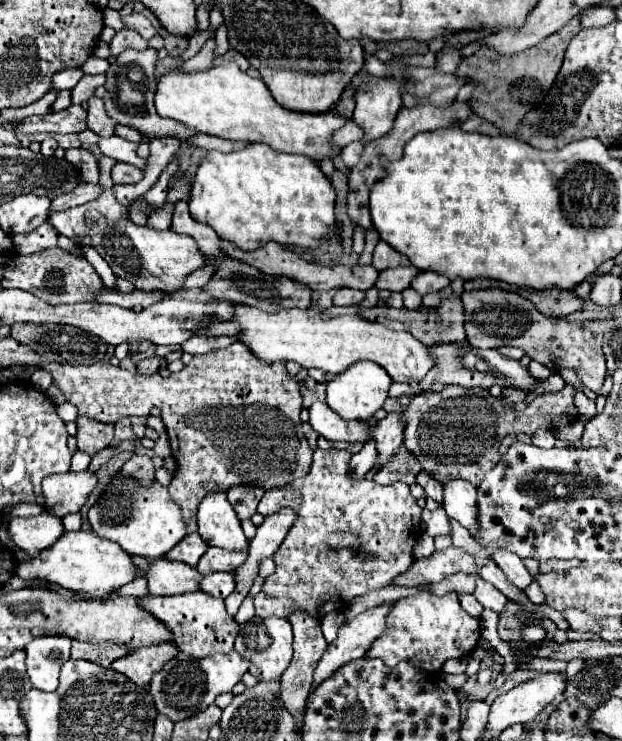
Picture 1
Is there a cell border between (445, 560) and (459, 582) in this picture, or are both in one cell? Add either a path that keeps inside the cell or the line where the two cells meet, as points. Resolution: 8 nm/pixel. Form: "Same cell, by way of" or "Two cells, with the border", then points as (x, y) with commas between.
Two cells, with the border (424, 587), (425, 584), (438, 584), (439, 582), (442, 582), (445, 578), (448, 578), (451, 574), (458, 574), (459, 572), (478, 576)

